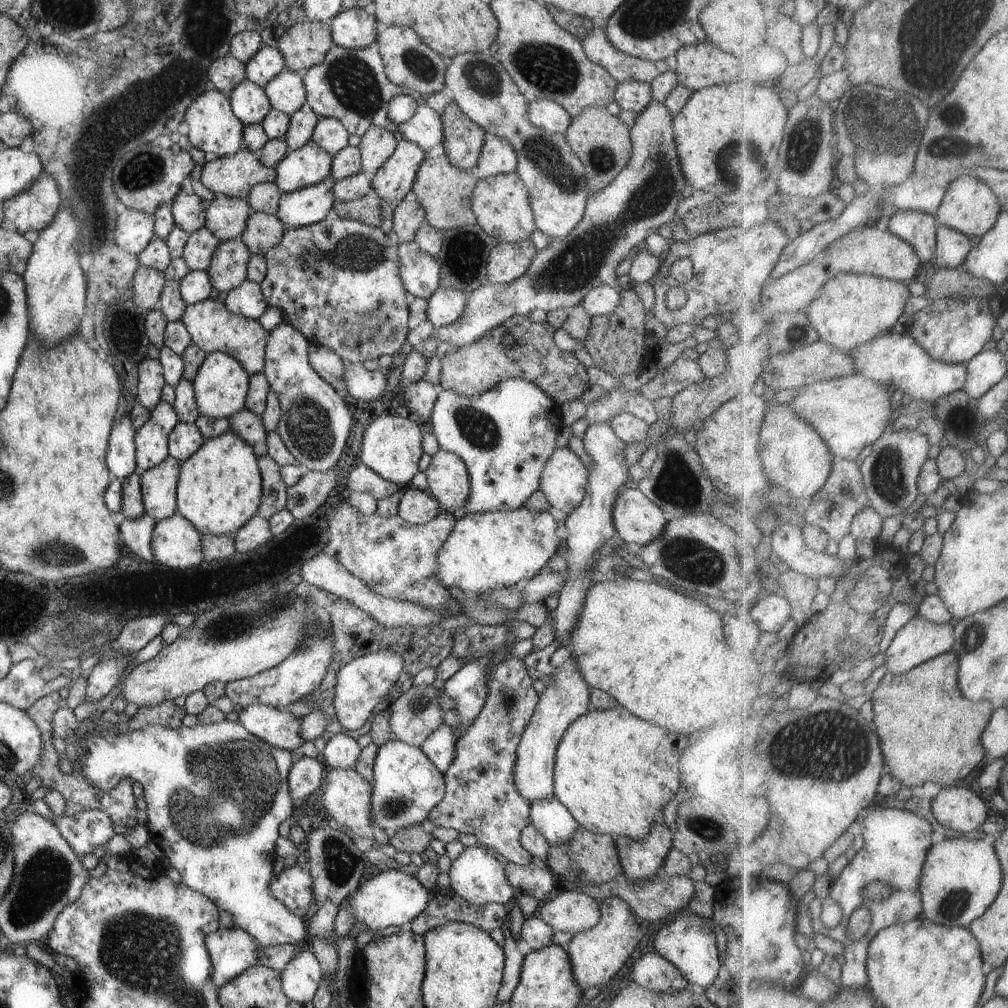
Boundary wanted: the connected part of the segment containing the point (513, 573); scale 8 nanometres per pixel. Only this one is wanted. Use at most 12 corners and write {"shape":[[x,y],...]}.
{"shape":[[550,512],[467,514],[436,578],[470,596],[532,580],[563,541]]}

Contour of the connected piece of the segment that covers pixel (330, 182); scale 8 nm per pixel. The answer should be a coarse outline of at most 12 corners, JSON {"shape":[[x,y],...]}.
{"shape":[[334,178],[282,193],[276,216],[287,228],[333,211]]}

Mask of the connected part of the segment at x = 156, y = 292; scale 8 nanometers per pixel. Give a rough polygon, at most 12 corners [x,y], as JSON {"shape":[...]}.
{"shape":[[140,265],[131,283],[134,302],[156,308],[163,272]]}

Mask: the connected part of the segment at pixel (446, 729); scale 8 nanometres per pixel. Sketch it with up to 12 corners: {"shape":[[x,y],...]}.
{"shape":[[440,724],[419,746],[444,774],[456,756],[458,736]]}

